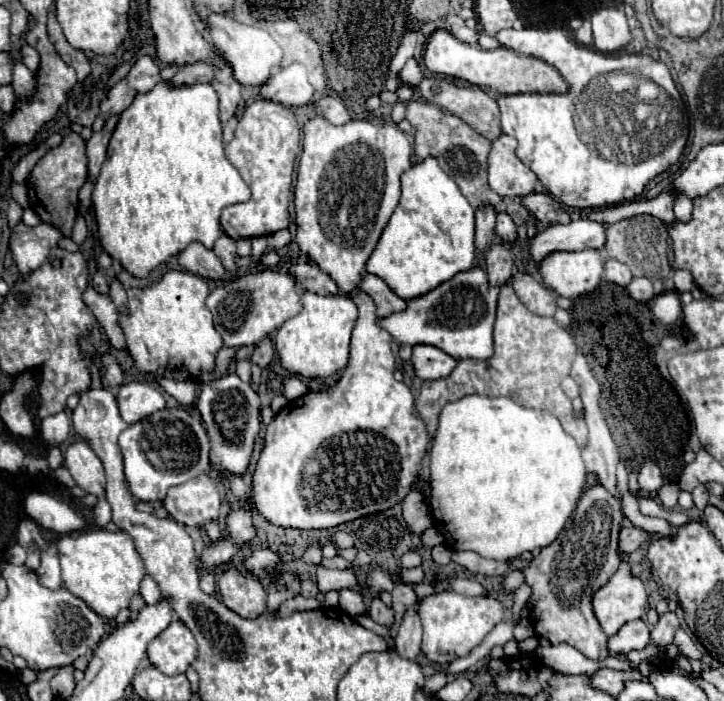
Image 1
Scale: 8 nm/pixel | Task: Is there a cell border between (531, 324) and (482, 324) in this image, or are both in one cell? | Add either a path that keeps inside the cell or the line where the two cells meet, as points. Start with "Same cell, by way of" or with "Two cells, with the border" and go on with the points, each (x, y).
Two cells, with the border (458, 361), (461, 361), (462, 359), (486, 360), (494, 354), (493, 328), (497, 313), (497, 300), (500, 294), (500, 286)

